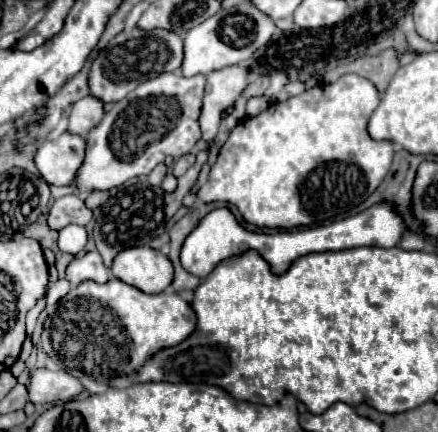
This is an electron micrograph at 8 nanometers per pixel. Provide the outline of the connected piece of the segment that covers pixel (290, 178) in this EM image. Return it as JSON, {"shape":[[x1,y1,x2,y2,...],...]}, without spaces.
{"shape":[[357,74,341,76,333,84,305,90,287,102,273,102,255,118,241,120,223,144,209,180,197,192,205,204,221,202,233,204,243,220,259,228,299,228,329,224,361,202,365,202,383,182,391,168,393,144,389,140,373,140,367,134,367,120,379,106,379,92,375,86]]}

